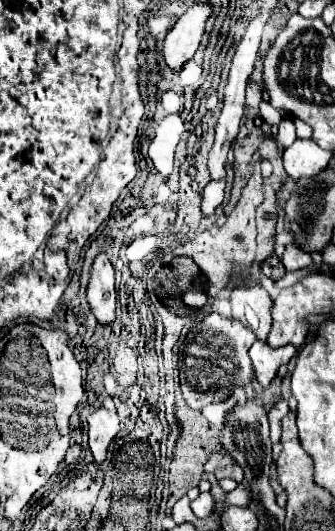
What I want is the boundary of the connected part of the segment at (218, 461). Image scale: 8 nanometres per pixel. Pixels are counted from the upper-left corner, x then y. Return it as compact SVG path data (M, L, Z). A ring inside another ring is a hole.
M212 454L212 456L208 458L204 470L210 472L210 474L214 474L218 480L220 480L220 478L232 478L232 480L236 480L236 482L240 484L242 478L244 478L242 468L240 468L232 458L222 456L222 454Z

